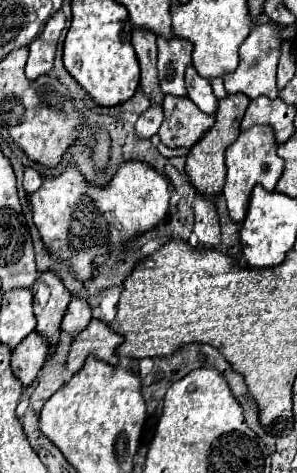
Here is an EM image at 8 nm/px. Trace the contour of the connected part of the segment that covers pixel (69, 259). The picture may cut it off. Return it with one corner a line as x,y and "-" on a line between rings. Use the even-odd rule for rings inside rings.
121,164
109,186
97,188
83,180
75,166
57,178
45,178
43,186
29,196
33,220
45,250
67,262
77,280
89,282
97,276
97,258
121,254
125,242
153,230
169,212
169,182
149,164
-
69,228
73,230
69,232

